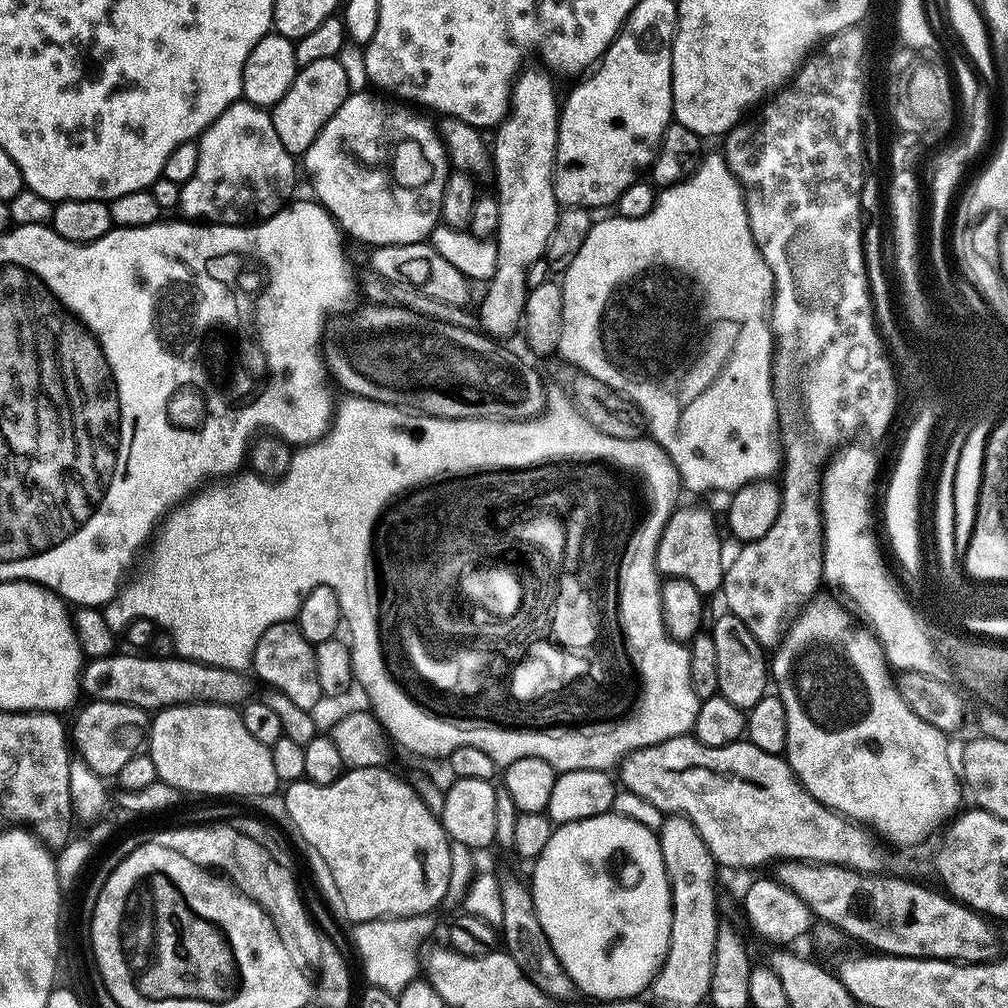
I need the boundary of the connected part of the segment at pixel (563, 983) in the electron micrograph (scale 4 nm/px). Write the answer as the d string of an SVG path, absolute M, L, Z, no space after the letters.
M505 879L500 888L502 920L498 928L502 933L502 944L508 956L514 958L514 962L518 962L518 966L522 966L522 974L526 974L526 978L530 978L530 982L534 982L534 986L538 986L538 990L542 990L553 1001L574 999L575 996L578 996L578 989L575 982L570 978L570 974L566 974L562 962L558 962L558 954L554 954L554 946L550 946L550 938L546 938L546 930L542 930L542 922L538 922L538 914L534 910L531 887L527 883L519 884L516 880L507 881Z

